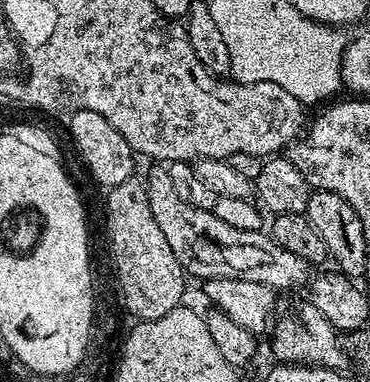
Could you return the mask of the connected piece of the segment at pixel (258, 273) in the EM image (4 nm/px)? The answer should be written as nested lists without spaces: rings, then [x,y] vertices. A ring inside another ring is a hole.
[[[156,172],[150,179],[147,178],[146,184],[154,221],[187,276],[198,277],[200,281],[212,278],[243,279],[259,282],[275,291],[294,289],[303,284],[304,287],[309,282],[312,269],[307,261],[280,247],[267,232],[238,230],[224,223],[217,215],[198,213],[191,206],[186,206],[177,197],[174,179],[169,172]]]

